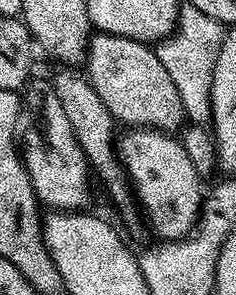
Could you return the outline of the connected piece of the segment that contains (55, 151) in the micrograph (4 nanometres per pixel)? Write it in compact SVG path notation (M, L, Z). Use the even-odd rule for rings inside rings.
M31 80L24 93L24 105L28 113L30 109L30 121L34 125L27 127L26 134L25 129L21 134L20 152L39 202L50 211L77 213L85 210L89 206L86 204L90 201L92 182L90 162L86 160L68 123L68 115L64 115L64 107L60 104L53 84L49 80Z

